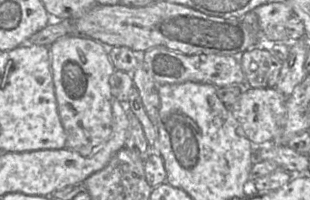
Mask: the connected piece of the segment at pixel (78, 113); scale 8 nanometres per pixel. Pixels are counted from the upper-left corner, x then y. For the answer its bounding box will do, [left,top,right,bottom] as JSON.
[49,35,116,157]

